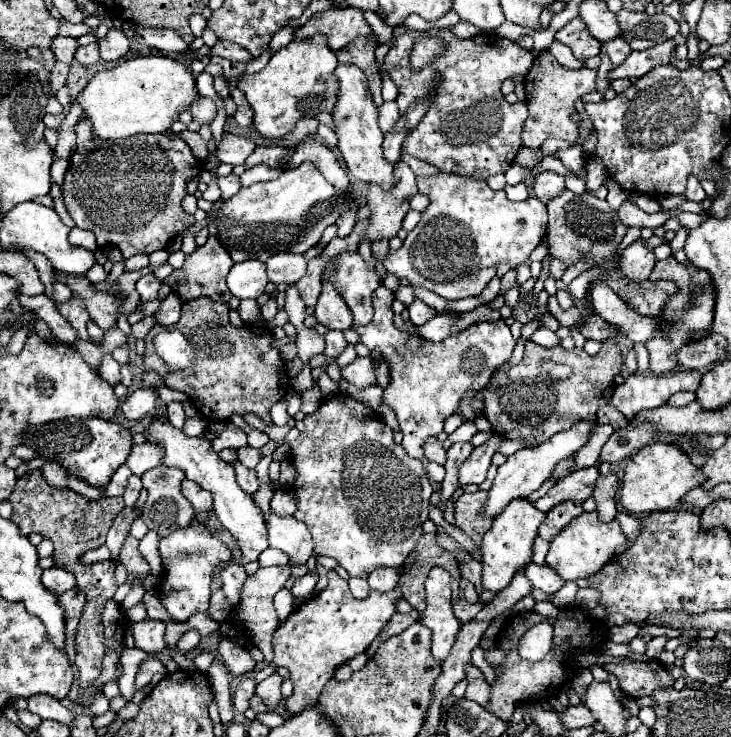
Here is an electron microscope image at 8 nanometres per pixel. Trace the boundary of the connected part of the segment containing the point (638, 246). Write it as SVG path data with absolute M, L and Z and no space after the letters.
M638 238L636 242L632 242L622 252L620 272L624 272L624 276L632 278L632 282L642 282L642 280L646 280L650 276L654 264L656 264L654 250L650 250L646 246L646 240Z

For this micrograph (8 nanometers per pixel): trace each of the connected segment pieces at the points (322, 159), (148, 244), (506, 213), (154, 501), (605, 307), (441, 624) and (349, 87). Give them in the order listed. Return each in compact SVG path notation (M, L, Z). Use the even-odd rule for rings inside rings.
M310 138L308 142L300 144L292 156L292 166L300 166L304 160L310 160L316 164L316 168L322 172L322 176L336 188L336 190L348 190L348 176L336 162L336 156L332 150L328 150L324 144L320 144L316 138Z
M80 120L76 124L76 136L78 148L72 154L72 164L66 172L62 194L76 226L94 232L98 246L104 248L114 244L120 248L124 258L132 258L134 254L152 254L156 250L164 250L178 232L194 224L194 216L186 214L180 202L188 194L188 180L198 176L200 162L194 158L184 140L178 136L170 138L168 134L138 134L132 138L108 142L92 132L90 120Z
M456 174L418 178L418 188L422 194L428 194L430 206L424 210L422 220L416 224L416 228L408 232L402 248L390 250L388 258L384 260L384 268L402 280L408 280L410 286L426 288L446 300L462 300L468 296L478 296L496 276L496 268L500 262L508 262L514 270L528 263L530 252L540 244L540 238L546 233L548 213L546 206L538 198L510 202L504 190L494 192L484 180L474 180Z
M158 466L154 470L148 470L142 476L142 484L148 490L148 500L142 508L140 518L144 520L144 524L158 532L158 536L168 536L178 528L186 528L188 522L194 518L192 514L192 506L190 502L184 498L182 490L180 490L180 482L184 480L184 470L180 468L170 468L170 466Z
M590 284L588 296L592 298L592 308L604 320L616 324L632 342L644 344L652 336L652 330L658 328L656 318L646 318L636 314L616 292L612 292L604 284Z
M432 568L426 578L426 608L420 614L420 622L432 630L432 654L436 660L444 660L448 656L460 630L450 598L450 572L444 568Z
M340 64L336 68L336 76L340 80L340 98L336 104L336 110L332 114L336 124L336 136L338 136L338 148L346 160L348 172L368 184L378 184L382 190L390 190L398 180L394 178L394 164L390 164L382 154L382 130L378 126L378 108L374 106L368 90L368 80L356 66L344 66Z

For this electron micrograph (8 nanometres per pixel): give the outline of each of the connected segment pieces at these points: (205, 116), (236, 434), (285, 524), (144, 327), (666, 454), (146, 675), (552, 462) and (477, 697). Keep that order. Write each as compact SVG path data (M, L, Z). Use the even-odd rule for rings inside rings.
M200 98L200 100L196 100L192 104L190 112L192 112L194 122L198 122L200 126L204 126L204 124L210 126L212 120L214 120L214 116L216 116L216 104L210 98Z
M228 424L228 426L222 430L222 436L218 436L218 438L212 442L212 448L214 448L216 452L222 452L222 450L226 450L226 448L238 450L238 448L242 448L242 446L246 446L246 444L248 444L248 442L246 442L246 434L244 434L238 426Z
M270 510L266 518L268 542L272 548L280 548L290 556L290 566L306 564L314 554L314 542L308 528L294 516L278 516Z
M142 318L140 322L132 324L132 336L138 340L138 338L144 338L148 334L148 330L154 326L154 318Z
M654 442L638 450L626 460L622 484L620 484L620 504L630 514L650 514L656 510L672 510L682 500L682 496L700 486L704 474L696 468L690 458L672 444Z
M150 658L150 660L146 660L140 668L138 668L138 674L136 674L136 682L134 682L134 690L140 690L140 688L144 688L150 680L152 680L152 676L154 674L168 674L168 670L164 668L164 664L160 662L160 660L156 660L156 658Z
M580 422L580 424L572 426L568 432L558 432L552 440L548 440L548 442L536 446L536 448L524 448L524 450L518 450L516 454L508 456L506 464L502 464L502 466L498 468L496 480L494 480L494 484L492 484L492 488L490 488L486 506L482 508L482 514L494 518L496 514L502 512L502 508L504 508L510 500L514 500L514 498L528 498L532 492L536 492L536 490L550 478L554 466L556 466L560 460L576 454L576 452L588 442L592 430L594 430L594 424L592 424L592 422Z
M468 662L468 666L466 666L466 680L468 680L468 688L466 688L464 696L478 702L480 706L486 706L488 698L490 698L490 686L484 680L484 674L480 672L480 668L474 666L472 662Z

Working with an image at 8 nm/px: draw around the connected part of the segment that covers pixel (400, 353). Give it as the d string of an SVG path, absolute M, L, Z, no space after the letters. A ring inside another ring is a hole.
M378 286L374 292L374 318L368 326L356 330L370 350L380 350L384 362L390 366L390 384L384 390L384 404L388 404L400 424L404 434L402 446L408 456L422 460L422 444L428 436L438 436L444 428L444 420L452 416L460 404L460 398L466 390L482 390L494 370L506 364L512 356L516 340L510 328L500 322L480 322L472 324L456 336L448 336L444 342L434 344L416 334L402 334L392 318L392 290Z

